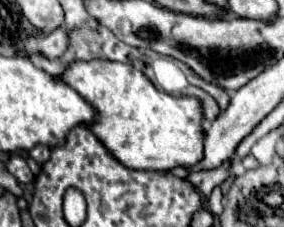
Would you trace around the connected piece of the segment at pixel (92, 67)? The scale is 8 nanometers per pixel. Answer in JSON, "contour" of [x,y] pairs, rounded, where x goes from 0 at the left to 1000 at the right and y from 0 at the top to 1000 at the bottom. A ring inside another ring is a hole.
{"contour":[[[377,264],[257,273],[215,352],[327,458],[349,520],[313,573],[447,740],[588,758],[623,731],[680,740],[715,705],[715,467],[701,432],[560,405],[496,308]]]}

